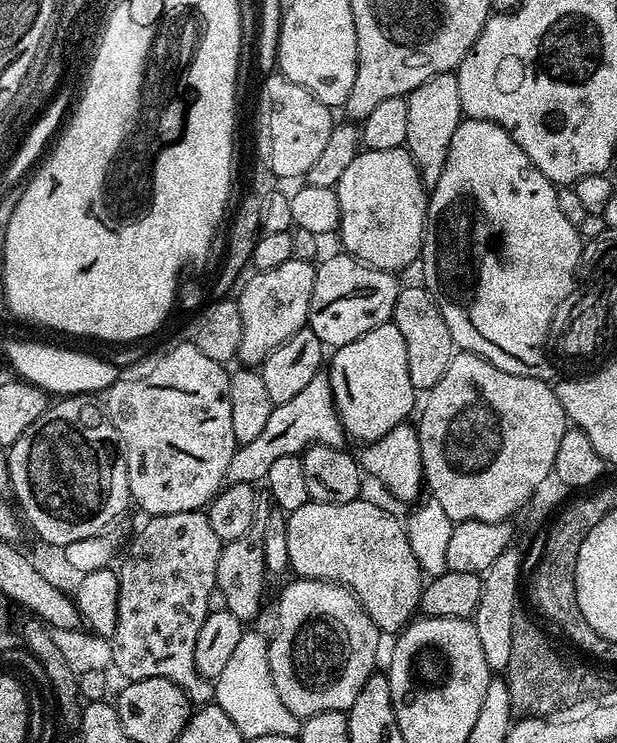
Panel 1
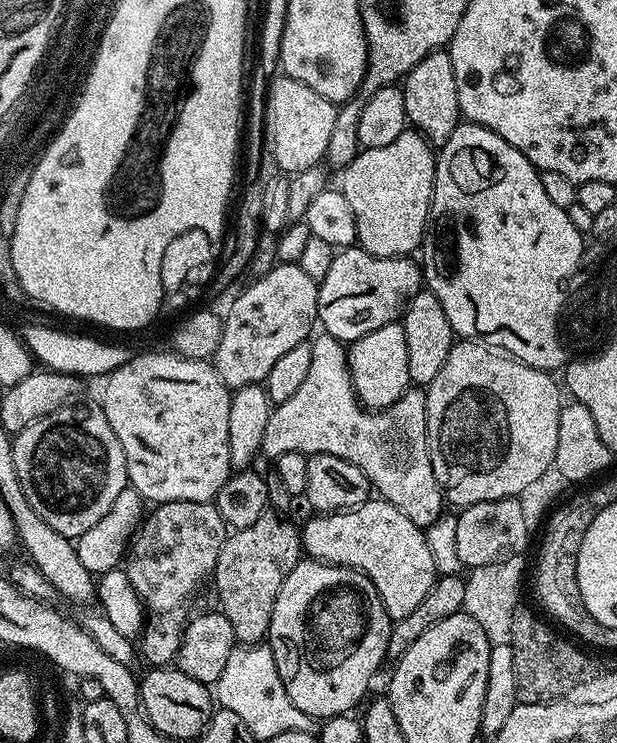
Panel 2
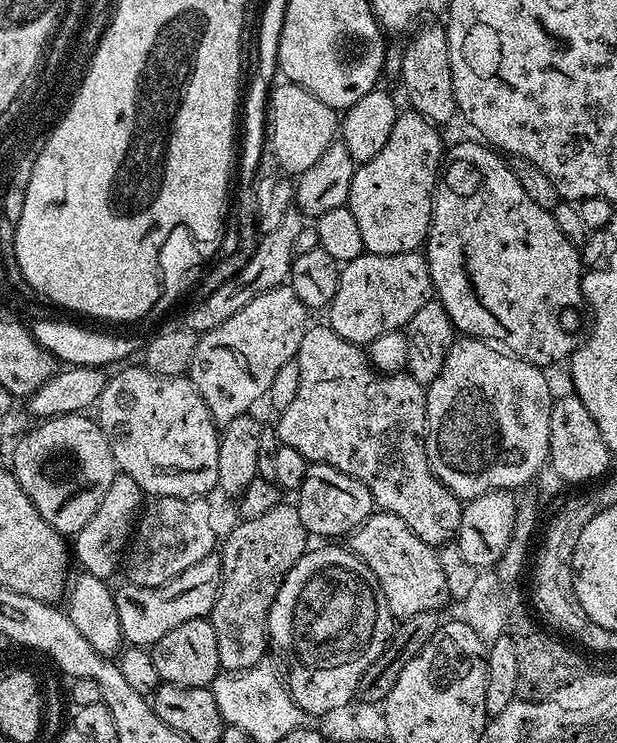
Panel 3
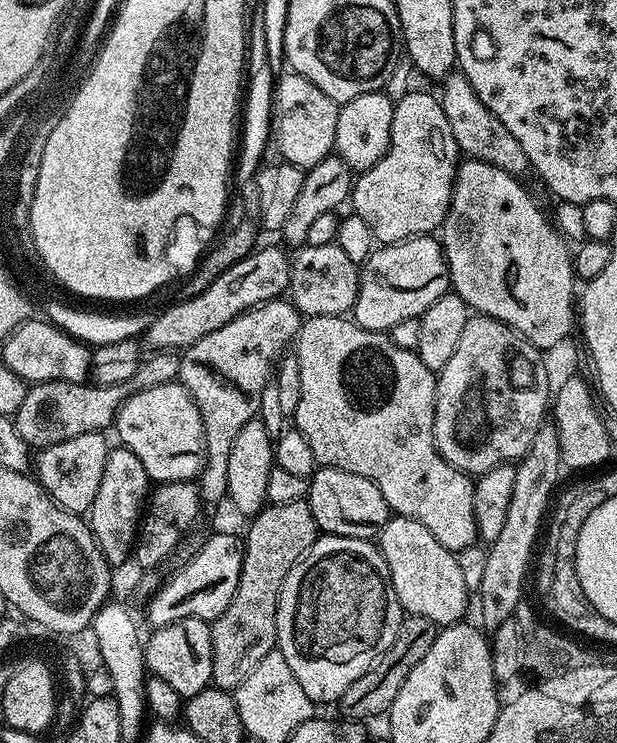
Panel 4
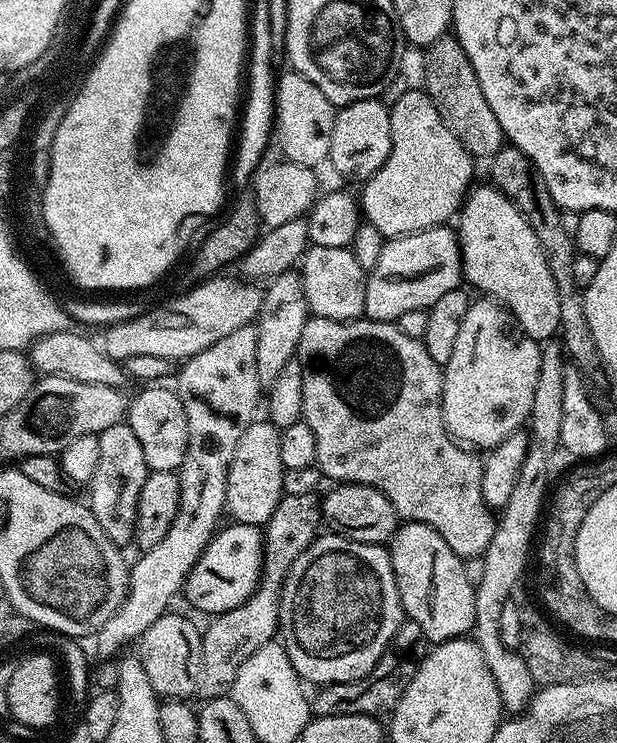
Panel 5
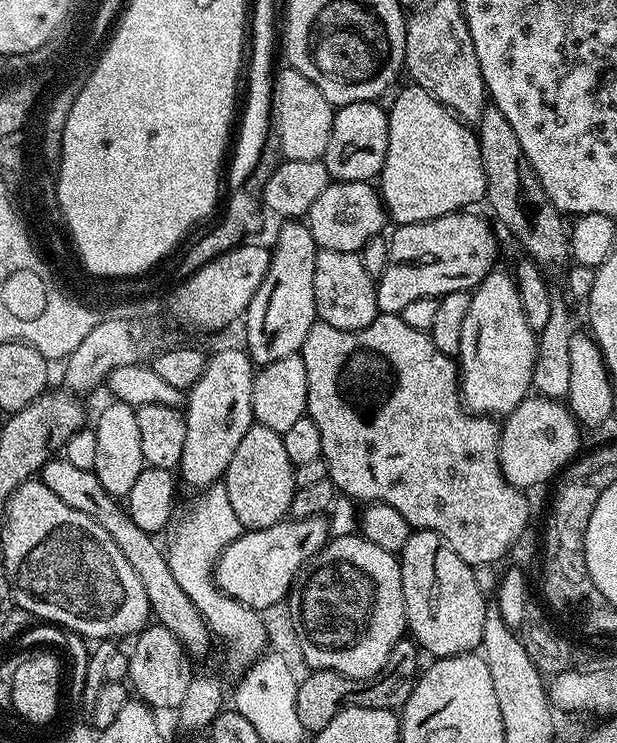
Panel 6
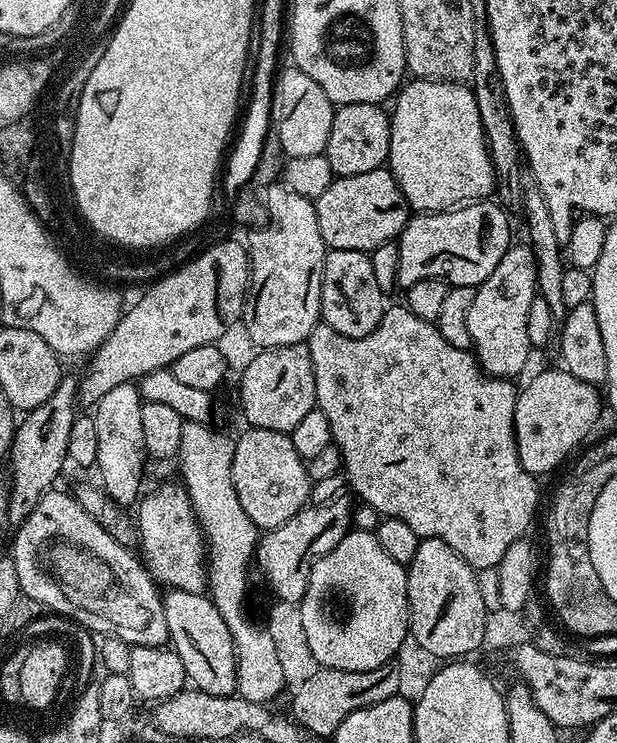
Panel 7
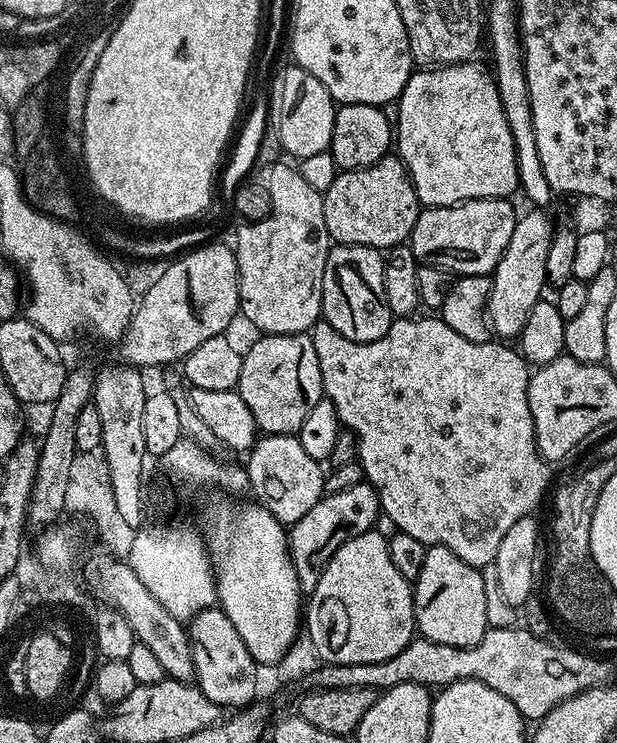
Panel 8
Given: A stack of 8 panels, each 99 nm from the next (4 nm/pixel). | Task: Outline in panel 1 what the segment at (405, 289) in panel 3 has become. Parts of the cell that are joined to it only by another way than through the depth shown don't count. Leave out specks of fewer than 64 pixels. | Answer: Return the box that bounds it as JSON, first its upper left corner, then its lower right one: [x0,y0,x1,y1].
[307,251,402,350]

